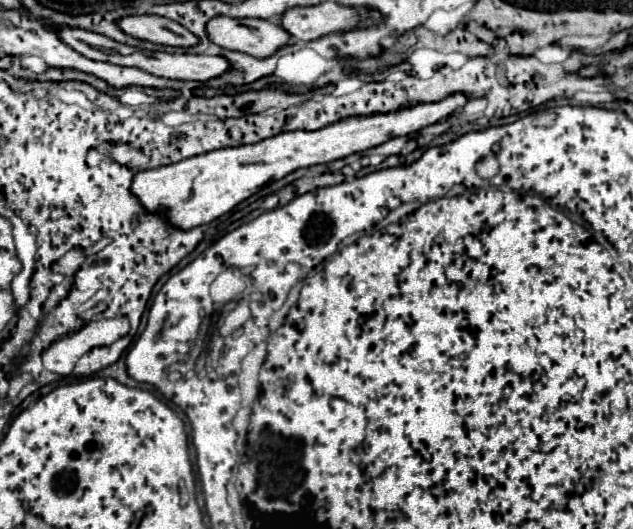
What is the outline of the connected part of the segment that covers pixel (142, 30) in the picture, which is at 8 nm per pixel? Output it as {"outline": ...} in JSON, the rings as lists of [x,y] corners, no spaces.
{"outline":[[[126,16],[120,20],[120,28],[134,38],[148,40],[162,46],[190,48],[198,44],[198,38],[190,30],[162,16]]]}

